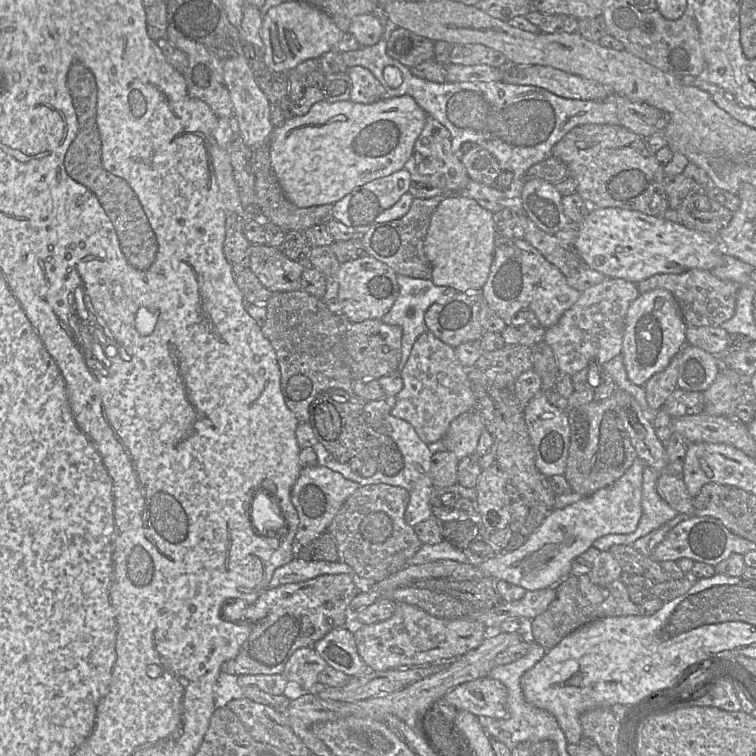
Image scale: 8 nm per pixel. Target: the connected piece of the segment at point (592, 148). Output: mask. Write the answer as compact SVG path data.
M585 124L574 127L554 146L551 156L559 158L566 164L570 177L577 182L576 193L585 200L590 209L615 207L661 217L669 208L664 166L658 162L647 138L620 124Z

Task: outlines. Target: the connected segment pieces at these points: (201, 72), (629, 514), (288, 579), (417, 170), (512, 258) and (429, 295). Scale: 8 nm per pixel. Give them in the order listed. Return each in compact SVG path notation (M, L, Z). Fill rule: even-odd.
M168 25L165 38L172 46L183 51L188 57L189 65L183 76L189 95L208 104L219 118L233 117L233 104L224 80L223 60L216 57L203 44L183 36L173 26Z
M637 457L628 470L612 485L601 488L593 494L564 508L554 508L549 511L541 525L526 538L525 543L512 552L502 552L499 555L484 560L478 568L497 580L521 586L526 591L536 591L554 587L571 572L572 561L592 546L594 541L608 534L628 534L636 530L642 515L642 481L645 462Z
M295 557L274 571L268 588L272 589L283 584L306 581L324 574L356 575L353 568L342 561L306 561Z
M427 115L425 126L417 138L411 156L404 164L411 180L441 189L446 194L465 194L470 178L461 158L452 152L451 134L438 120Z
M495 231L494 259L481 295L506 325L522 325L536 318L547 329L577 302L581 292L570 287L564 274L525 239L503 238Z
M397 275L399 293L390 310L382 317L382 321L389 325L396 325L402 329L402 358L397 371L401 371L408 361L413 345L418 337L428 329L424 315L432 304L444 303L454 297L458 292L448 286L436 286L431 279L411 278Z

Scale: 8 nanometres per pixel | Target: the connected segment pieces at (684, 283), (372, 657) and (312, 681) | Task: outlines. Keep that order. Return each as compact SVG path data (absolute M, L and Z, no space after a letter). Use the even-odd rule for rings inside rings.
M690 269L680 274L655 274L637 283L639 294L666 289L676 299L687 326L718 327L735 313L739 285L730 280L722 280L708 270Z
M407 603L397 604L389 619L362 625L354 633L358 654L371 671L450 664L480 646L485 636L486 626L481 622L437 618Z
M303 647L290 656L282 674L288 681L298 683L306 694L318 682L319 673L327 665L314 648Z

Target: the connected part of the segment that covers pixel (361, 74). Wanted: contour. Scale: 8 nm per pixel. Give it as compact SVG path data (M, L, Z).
M354 66L349 68L347 73L352 83L352 102L371 104L385 97L383 85L367 68Z

